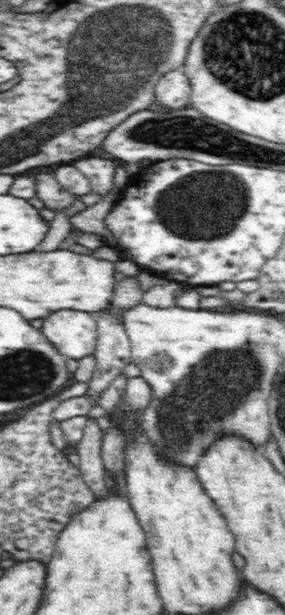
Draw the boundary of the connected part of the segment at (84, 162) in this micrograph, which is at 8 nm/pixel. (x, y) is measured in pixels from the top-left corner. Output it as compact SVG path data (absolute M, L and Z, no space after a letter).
M86 156L70 162L88 180L92 190L103 195L115 186L113 183L114 173L118 164L104 156Z

